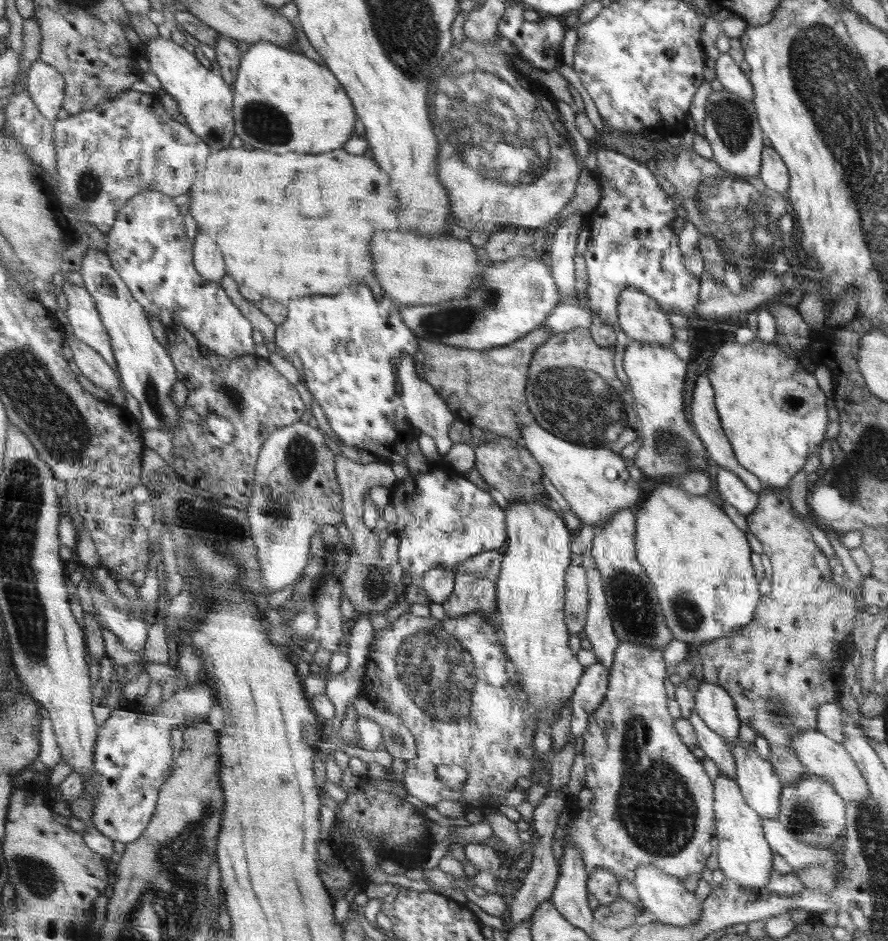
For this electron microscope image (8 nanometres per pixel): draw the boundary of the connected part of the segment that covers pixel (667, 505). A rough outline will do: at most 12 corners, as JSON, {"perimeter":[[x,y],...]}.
{"perimeter":[[660,482],[635,548],[666,627],[732,635],[760,599],[750,546],[710,499]]}

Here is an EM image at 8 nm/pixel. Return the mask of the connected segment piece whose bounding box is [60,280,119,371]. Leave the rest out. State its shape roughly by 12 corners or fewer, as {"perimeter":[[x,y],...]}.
{"perimeter":[[85,286],[60,289],[77,337],[118,371],[112,335]]}

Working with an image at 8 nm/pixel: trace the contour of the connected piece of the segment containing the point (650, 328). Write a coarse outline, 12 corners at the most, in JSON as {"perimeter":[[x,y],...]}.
{"perimeter":[[624,288],[619,324],[631,341],[670,348],[674,330],[658,301]]}

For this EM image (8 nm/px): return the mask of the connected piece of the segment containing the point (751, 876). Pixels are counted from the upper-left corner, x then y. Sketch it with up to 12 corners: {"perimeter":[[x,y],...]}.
{"perimeter":[[736,780],[715,782],[718,870],[768,896],[772,848]]}

